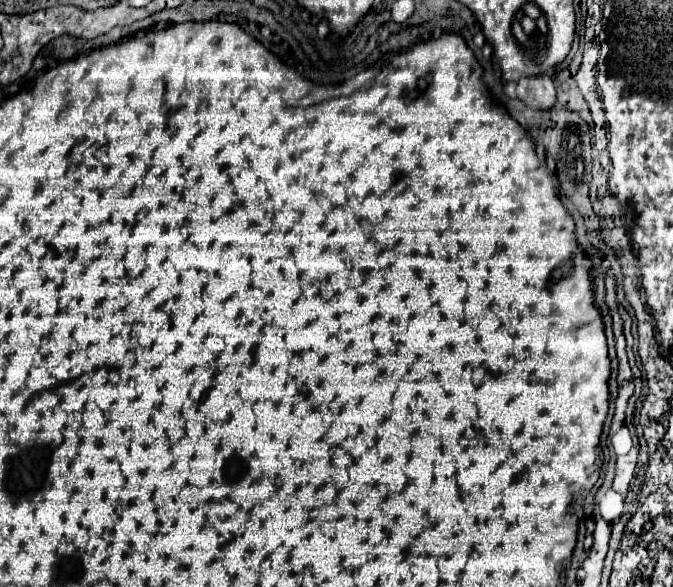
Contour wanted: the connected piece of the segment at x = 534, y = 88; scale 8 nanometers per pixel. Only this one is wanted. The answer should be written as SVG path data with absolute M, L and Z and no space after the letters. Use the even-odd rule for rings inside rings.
M548 75L532 77L532 79L520 79L516 85L518 99L524 101L530 109L550 111L556 103L556 89Z

